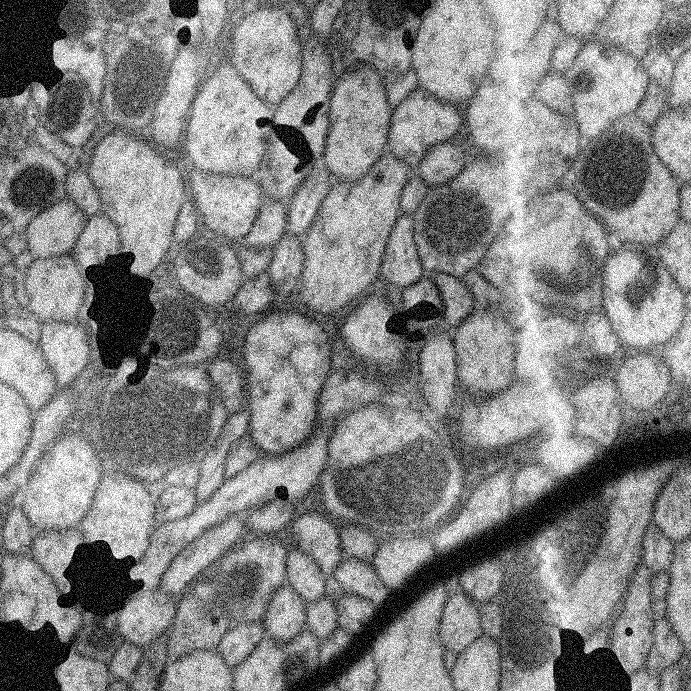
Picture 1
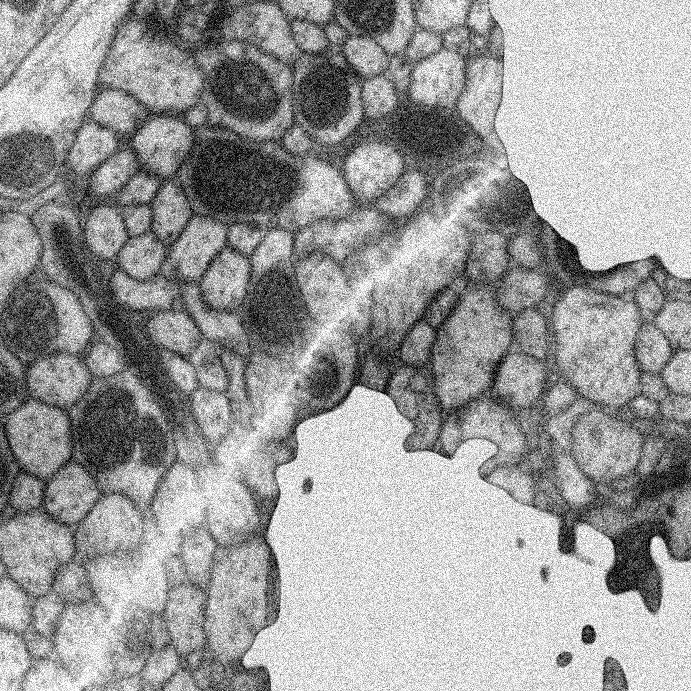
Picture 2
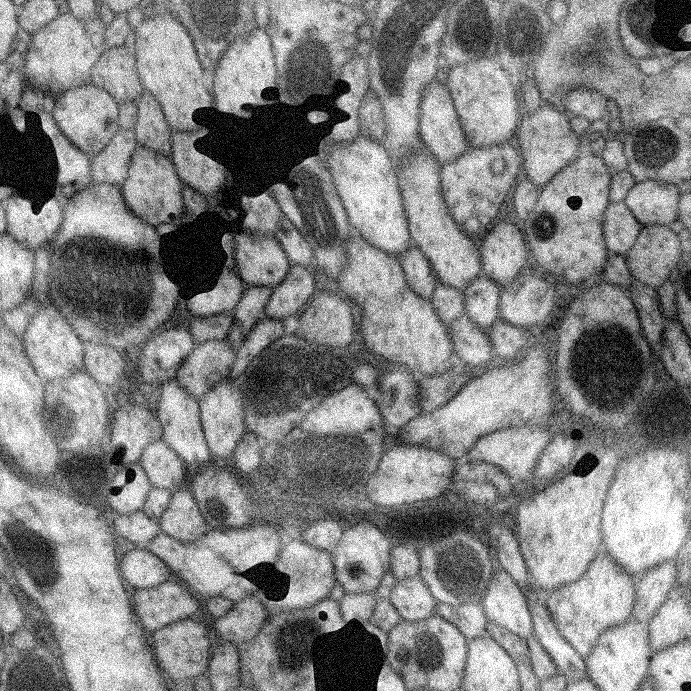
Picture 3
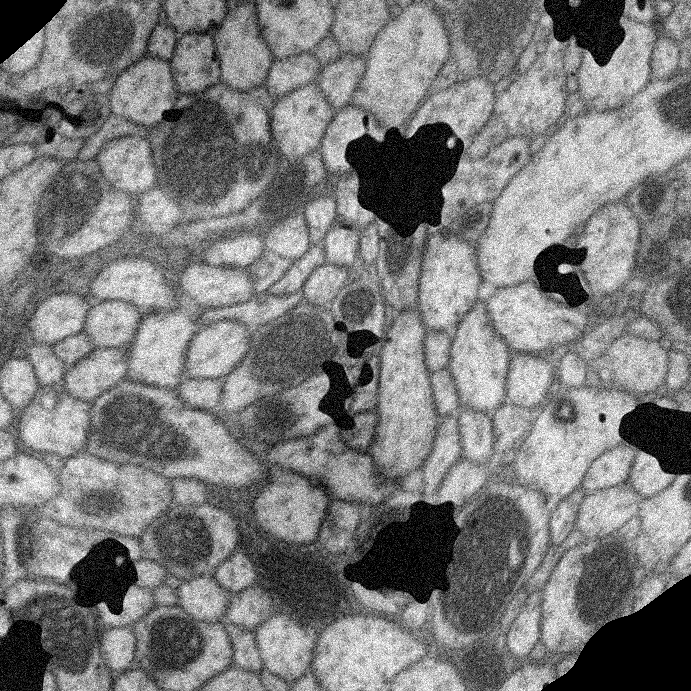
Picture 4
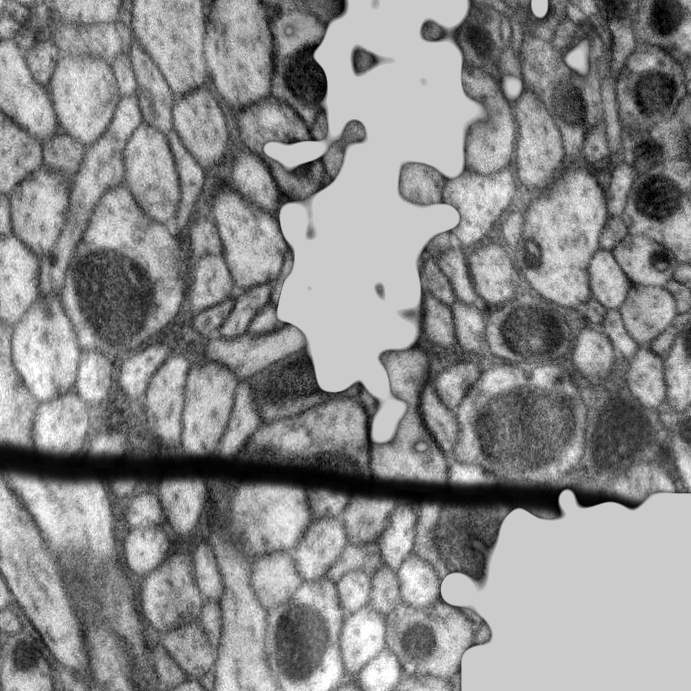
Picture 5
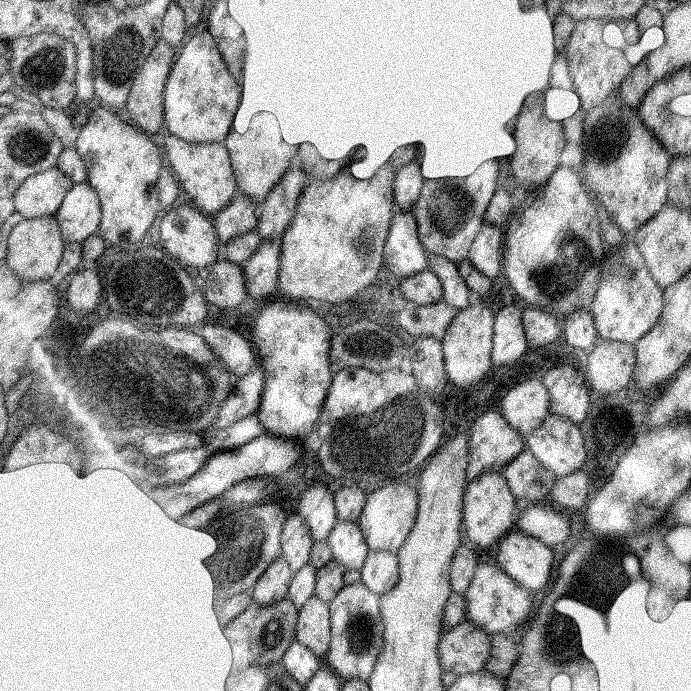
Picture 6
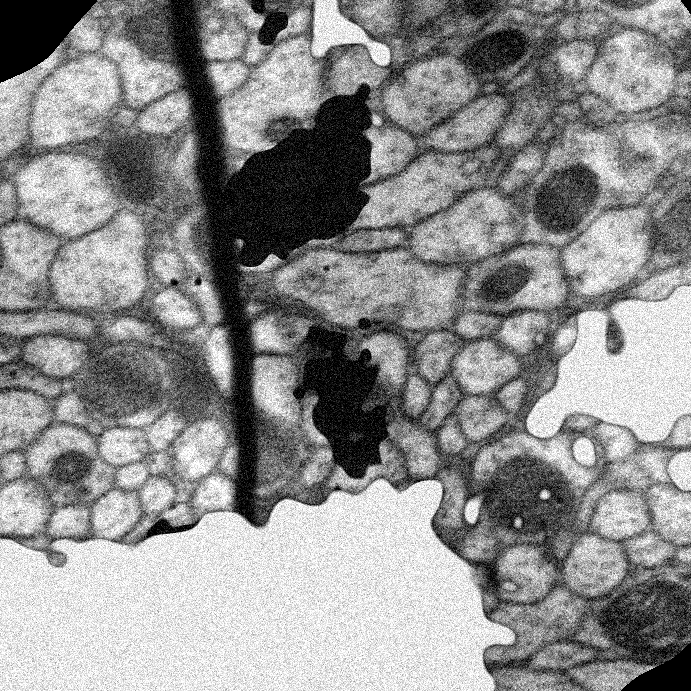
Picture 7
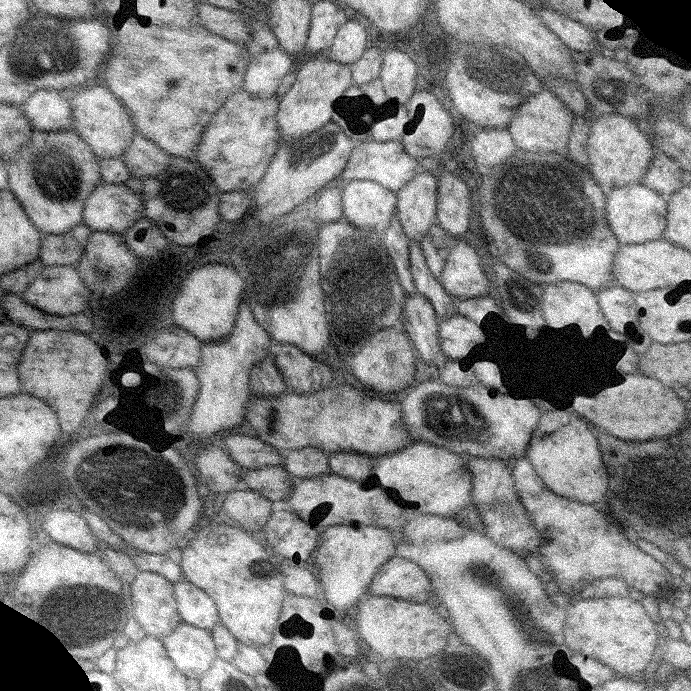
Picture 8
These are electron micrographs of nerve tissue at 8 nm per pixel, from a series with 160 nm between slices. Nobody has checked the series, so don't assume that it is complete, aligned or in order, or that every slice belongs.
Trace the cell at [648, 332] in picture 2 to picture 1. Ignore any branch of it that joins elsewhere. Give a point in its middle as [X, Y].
[97, 251]

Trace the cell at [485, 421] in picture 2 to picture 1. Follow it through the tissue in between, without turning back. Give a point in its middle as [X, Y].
[228, 205]

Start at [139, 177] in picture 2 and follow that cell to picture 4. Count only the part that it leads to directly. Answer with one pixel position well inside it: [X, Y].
[49, 370]

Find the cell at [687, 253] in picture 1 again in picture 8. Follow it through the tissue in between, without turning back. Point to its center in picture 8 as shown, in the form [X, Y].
[618, 152]

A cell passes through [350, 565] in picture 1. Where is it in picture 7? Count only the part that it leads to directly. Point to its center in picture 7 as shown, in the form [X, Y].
[215, 503]

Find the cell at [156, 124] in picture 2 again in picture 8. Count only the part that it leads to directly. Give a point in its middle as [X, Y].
[313, 96]

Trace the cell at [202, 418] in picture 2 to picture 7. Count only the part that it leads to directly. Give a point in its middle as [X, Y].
[479, 416]

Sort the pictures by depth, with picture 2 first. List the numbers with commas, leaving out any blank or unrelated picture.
2, 4, 8, 3, 7, 5, 6, 1

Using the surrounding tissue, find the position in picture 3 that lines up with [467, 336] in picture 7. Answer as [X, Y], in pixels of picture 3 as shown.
[292, 244]

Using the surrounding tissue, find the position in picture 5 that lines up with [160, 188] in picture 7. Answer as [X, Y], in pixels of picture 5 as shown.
[601, 446]

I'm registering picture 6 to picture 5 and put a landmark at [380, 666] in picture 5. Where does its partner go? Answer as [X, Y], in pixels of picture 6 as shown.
[298, 665]

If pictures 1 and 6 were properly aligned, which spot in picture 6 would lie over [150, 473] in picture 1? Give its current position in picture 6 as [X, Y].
[121, 433]

